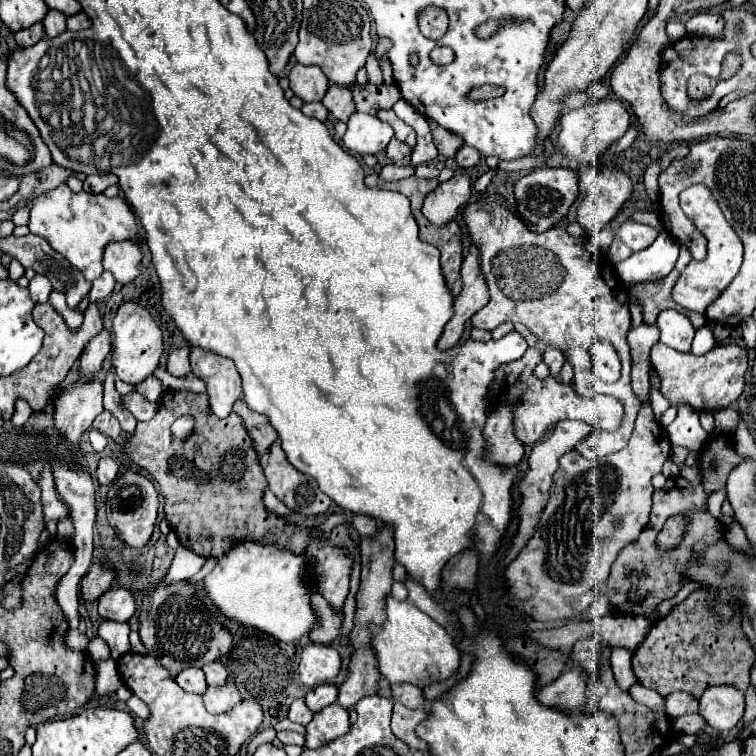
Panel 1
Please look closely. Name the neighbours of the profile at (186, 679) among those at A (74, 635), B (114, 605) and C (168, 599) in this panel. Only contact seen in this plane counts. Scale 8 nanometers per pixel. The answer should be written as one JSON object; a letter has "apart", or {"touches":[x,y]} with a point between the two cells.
{"A":"apart","B":"apart","C":{"touches":[188,666]}}

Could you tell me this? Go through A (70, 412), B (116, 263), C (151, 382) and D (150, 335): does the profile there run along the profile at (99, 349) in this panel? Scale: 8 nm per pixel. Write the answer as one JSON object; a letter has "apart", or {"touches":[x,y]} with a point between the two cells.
{"A":{"touches":[88,379]},"B":"apart","C":"apart","D":{"touches":[111,342]}}

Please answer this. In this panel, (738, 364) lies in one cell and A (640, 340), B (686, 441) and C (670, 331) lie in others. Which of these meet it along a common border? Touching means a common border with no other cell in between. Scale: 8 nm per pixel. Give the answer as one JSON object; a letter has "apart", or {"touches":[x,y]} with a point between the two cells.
{"A":{"touches":[650,349]},"B":{"touches":[689,405]},"C":{"touches":[674,348]}}

